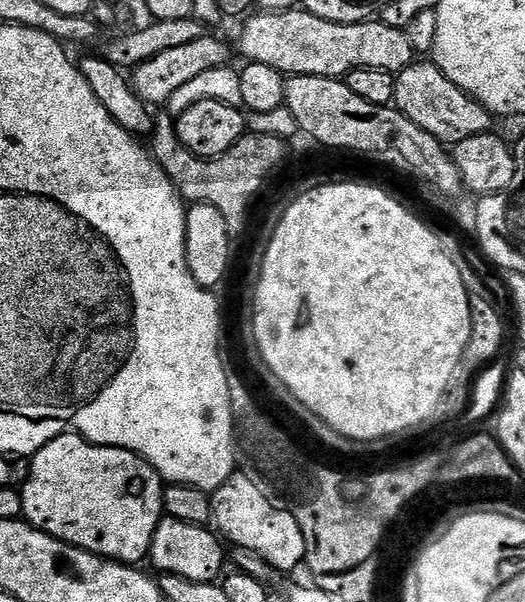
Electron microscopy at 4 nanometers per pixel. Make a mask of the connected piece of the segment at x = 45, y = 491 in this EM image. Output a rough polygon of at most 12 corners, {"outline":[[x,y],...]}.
{"outline":[[75,432],[33,455],[34,528],[130,566],[165,511],[142,456]]}

